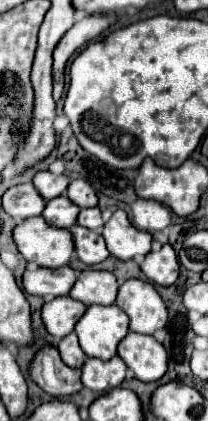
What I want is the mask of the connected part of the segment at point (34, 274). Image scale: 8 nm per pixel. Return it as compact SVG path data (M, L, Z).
M63 266L57 270L51 270L51 268L25 270L23 288L27 294L35 294L51 300L51 298L67 296L75 280L77 280L77 272L71 266Z

